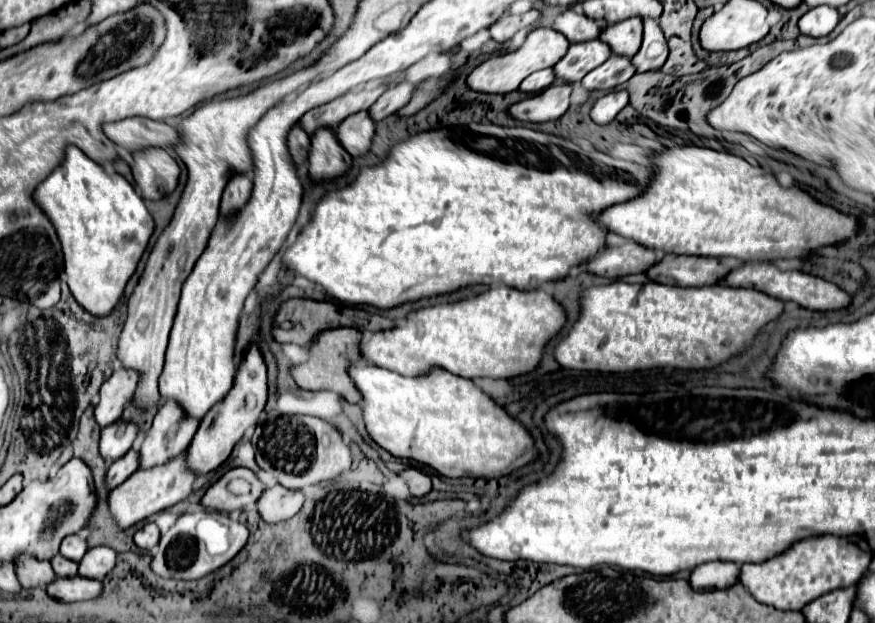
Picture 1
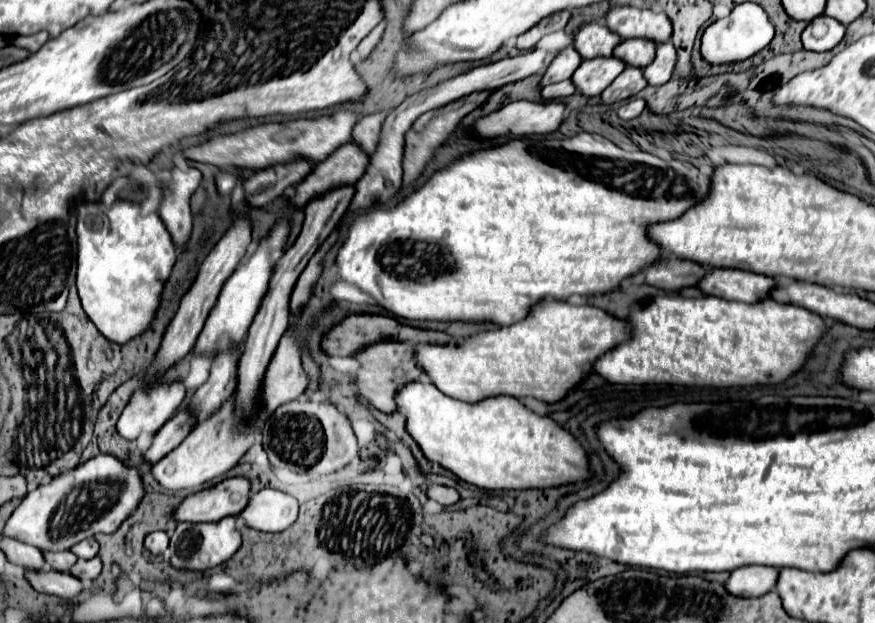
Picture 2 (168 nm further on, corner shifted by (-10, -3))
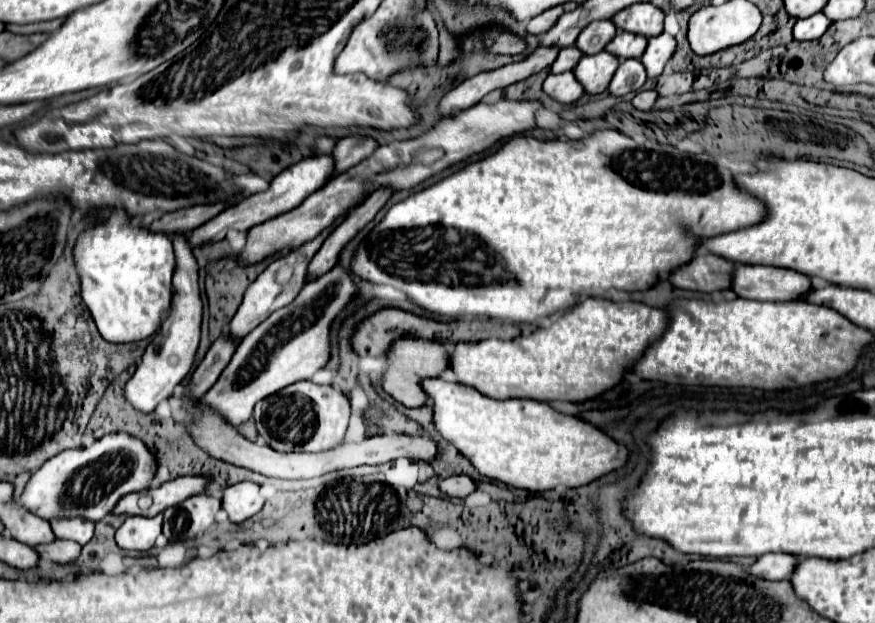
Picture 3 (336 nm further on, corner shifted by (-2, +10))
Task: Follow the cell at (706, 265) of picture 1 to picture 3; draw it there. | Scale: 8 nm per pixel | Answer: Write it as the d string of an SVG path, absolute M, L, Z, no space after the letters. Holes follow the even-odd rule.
M737 265L731 289L737 297L755 301L795 301L799 291L809 291L811 283L803 273L769 265Z

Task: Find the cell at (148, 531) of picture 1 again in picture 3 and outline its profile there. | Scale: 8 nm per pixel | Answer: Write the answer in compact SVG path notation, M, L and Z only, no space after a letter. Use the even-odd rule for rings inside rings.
M163 515L127 517L125 523L117 529L117 535L115 535L117 545L121 549L135 549L135 551L151 549L155 545L157 535L161 533L161 521L163 521Z

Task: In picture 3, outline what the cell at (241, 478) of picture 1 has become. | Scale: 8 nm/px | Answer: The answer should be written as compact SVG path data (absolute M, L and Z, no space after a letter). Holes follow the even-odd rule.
M185 475L171 479L155 489L145 489L139 493L125 495L113 513L125 513L125 515L143 515L143 517L155 517L157 513L165 511L167 507L179 505L185 499L193 495L205 493L211 479L209 475Z

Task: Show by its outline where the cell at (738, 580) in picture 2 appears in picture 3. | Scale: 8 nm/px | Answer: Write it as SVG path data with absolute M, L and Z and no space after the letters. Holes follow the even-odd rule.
M765 553L755 559L753 565L747 565L745 571L749 575L755 575L759 579L769 579L769 581L779 581L787 579L791 573L791 567L795 567L795 557L787 553Z

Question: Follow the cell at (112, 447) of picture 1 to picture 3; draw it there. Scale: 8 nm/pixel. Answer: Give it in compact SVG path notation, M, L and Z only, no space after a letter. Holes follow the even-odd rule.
M173 233L173 247L175 247L177 265L173 273L175 295L171 301L171 315L163 321L159 335L149 343L149 347L143 353L141 363L137 365L137 371L125 383L125 389L123 389L125 401L141 413L151 413L163 399L169 399L173 395L175 385L179 385L185 379L185 375L189 373L193 355L199 345L201 299L199 299L199 285L197 285L197 261L191 253L185 233Z

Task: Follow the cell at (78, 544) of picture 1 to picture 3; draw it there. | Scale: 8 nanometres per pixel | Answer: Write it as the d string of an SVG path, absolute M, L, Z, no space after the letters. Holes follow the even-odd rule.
M53 519L51 527L53 527L57 539L71 539L71 541L85 545L93 537L95 523L91 523L87 519L63 519L63 521Z

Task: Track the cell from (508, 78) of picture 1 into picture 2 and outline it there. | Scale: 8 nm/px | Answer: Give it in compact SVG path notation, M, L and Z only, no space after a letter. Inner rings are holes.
M571 46L571 48L565 48L563 52L559 52L559 56L551 62L551 66L547 68L547 72L543 74L543 80L541 84L547 86L547 84L555 84L555 82L561 82L561 80L569 80L575 72L575 68L579 68L579 64L583 62L583 58L579 58L579 52Z

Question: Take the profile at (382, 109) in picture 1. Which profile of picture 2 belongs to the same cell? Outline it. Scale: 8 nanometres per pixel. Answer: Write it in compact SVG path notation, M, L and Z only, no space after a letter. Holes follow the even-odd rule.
M385 112L371 114L371 116L361 118L353 128L353 142L357 146L363 146L363 150L367 150L369 156L371 156L371 152L375 152L375 144L379 142L383 118L385 118Z

